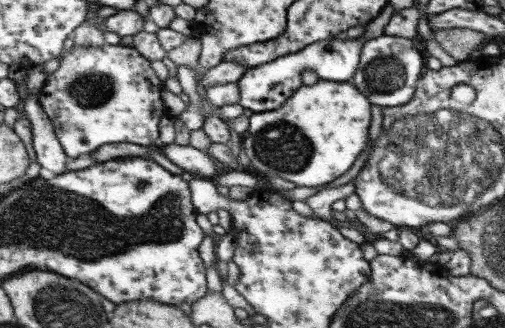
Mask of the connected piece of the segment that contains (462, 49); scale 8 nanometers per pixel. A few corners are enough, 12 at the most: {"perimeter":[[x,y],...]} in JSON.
{"perimeter":[[430,28],[433,39],[456,63],[482,43],[472,29]]}

